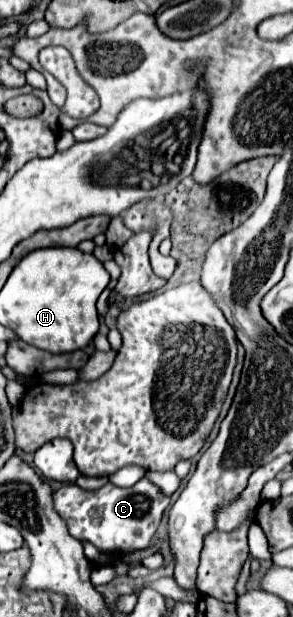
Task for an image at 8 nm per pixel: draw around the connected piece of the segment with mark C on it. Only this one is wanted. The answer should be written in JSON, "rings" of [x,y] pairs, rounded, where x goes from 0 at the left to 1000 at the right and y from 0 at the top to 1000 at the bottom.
{"rings":[[[481,775],[447,791],[406,791],[365,781],[338,794],[283,794],[263,784],[222,784],[181,801],[181,814],[201,836],[229,846],[242,869],[263,875],[304,875],[345,895],[427,895],[515,885],[556,827],[584,810],[502,775]]]}

